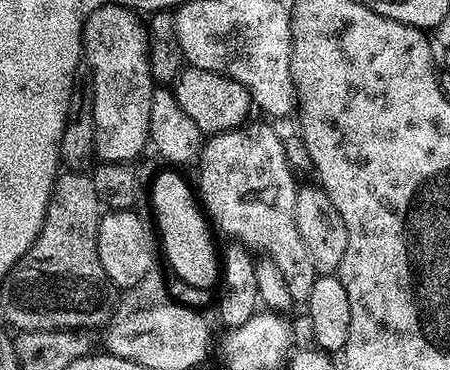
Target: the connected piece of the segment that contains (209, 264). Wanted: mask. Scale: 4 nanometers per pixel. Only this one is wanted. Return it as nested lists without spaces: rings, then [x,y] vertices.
[[[182,171],[159,172],[151,184],[151,204],[155,207],[154,227],[157,240],[161,245],[161,256],[167,259],[166,267],[177,278],[189,282],[189,286],[201,286],[214,289],[221,280],[221,252],[215,249],[215,240],[211,237],[212,225],[201,207],[196,189],[187,185]]]

